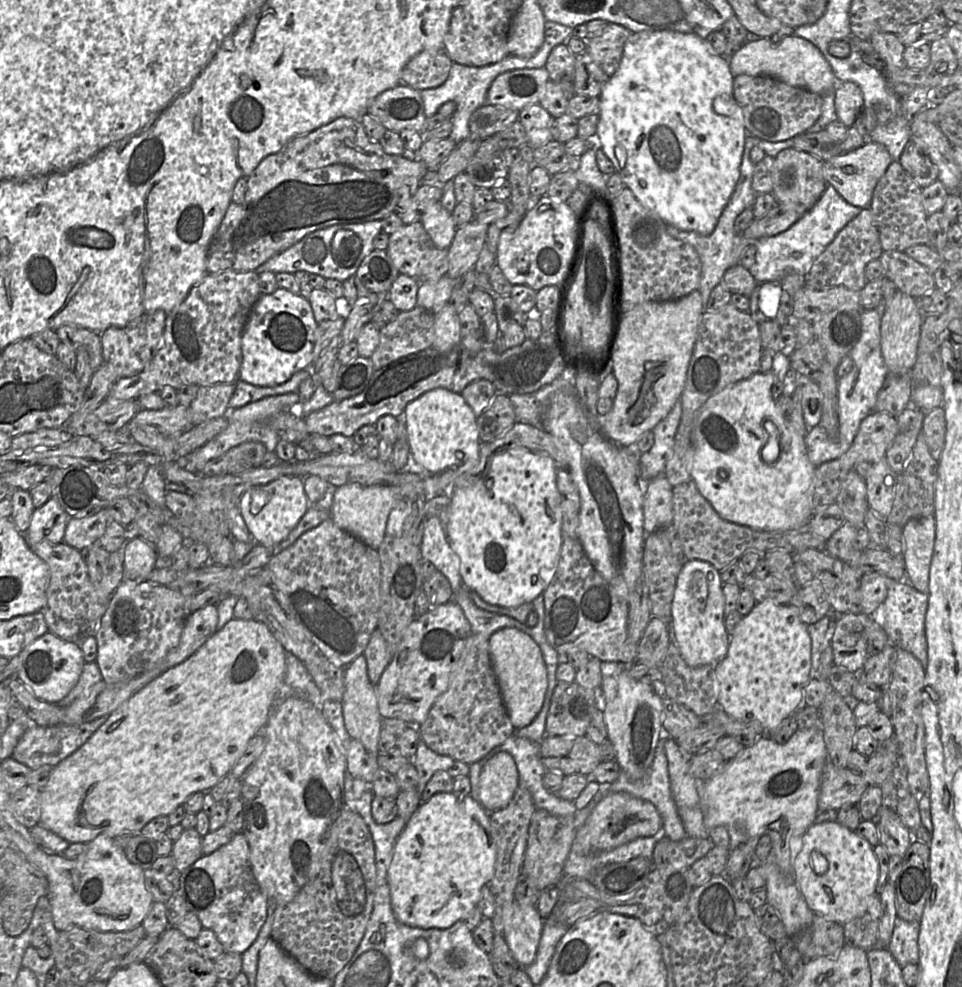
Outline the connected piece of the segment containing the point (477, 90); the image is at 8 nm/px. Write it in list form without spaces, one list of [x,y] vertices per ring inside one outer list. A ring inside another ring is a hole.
[[[544,36],[544,42],[540,49],[531,57],[518,57],[508,55],[499,62],[489,64],[482,67],[473,67],[452,63],[447,80],[440,86],[420,90],[421,97],[424,102],[426,118],[434,117],[441,105],[445,102],[453,101],[456,104],[455,112],[452,115],[452,131],[449,139],[459,144],[470,136],[469,119],[472,113],[486,104],[487,91],[493,80],[501,73],[515,69],[524,68],[542,68],[545,66],[547,58],[550,54],[547,36]]]

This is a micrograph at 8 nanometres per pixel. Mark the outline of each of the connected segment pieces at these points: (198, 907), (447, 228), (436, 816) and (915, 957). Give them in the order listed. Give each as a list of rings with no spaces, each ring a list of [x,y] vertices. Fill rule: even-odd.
[[[242,833],[209,855],[202,855],[180,875],[179,891],[188,911],[197,915],[203,928],[213,931],[224,953],[242,953],[257,938],[268,913],[269,900],[258,886],[250,866],[250,848]]]
[[[437,202],[429,206],[419,221],[432,239],[436,249],[448,249],[451,245],[456,225],[452,214]]]
[[[440,792],[433,795],[428,801],[422,802],[417,810],[407,821],[406,826],[397,838],[393,858],[388,869],[388,883],[390,887],[390,897],[393,912],[396,918],[403,924],[423,929],[447,929],[460,920],[468,917],[469,913],[475,909],[481,897],[482,888],[489,884],[496,865],[496,845],[491,833],[489,813],[480,802],[472,796],[457,796],[453,792]]]
[[[897,917],[888,950],[903,968],[907,964],[919,963],[920,922],[909,922]]]

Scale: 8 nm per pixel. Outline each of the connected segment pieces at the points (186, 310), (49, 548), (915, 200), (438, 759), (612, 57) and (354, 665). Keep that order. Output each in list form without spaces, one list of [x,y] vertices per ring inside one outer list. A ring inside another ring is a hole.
[[[224,271],[207,274],[191,288],[187,297],[167,313],[161,346],[150,363],[138,374],[118,379],[107,397],[130,401],[164,386],[179,389],[189,384],[229,384],[239,380],[242,364],[241,337],[249,314],[261,296],[259,274],[256,271]]]
[[[28,542],[28,545],[49,568],[46,605],[41,610],[48,632],[75,643],[95,637],[111,597],[96,591],[88,575],[85,554],[64,542]]]
[[[893,161],[877,182],[869,209],[874,215],[883,251],[905,252],[907,248],[917,244],[929,245],[928,216],[924,210],[921,192],[922,189],[899,161]]]
[[[420,739],[413,757],[413,763],[418,773],[417,791],[420,796],[433,774],[437,771],[447,771],[454,761],[450,756],[437,754]]]
[[[608,23],[601,34],[589,36],[586,51],[603,72],[611,77],[619,68],[625,44],[632,35],[633,33],[625,27]]]
[[[363,654],[344,669],[344,694],[341,705],[345,728],[351,739],[359,741],[369,753],[378,757],[378,742],[383,718],[378,710],[376,685],[369,680],[367,662]]]

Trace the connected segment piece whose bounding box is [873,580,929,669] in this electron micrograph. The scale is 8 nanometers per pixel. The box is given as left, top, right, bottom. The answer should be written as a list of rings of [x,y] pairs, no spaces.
[[[889,580],[887,597],[879,608],[879,611],[873,615],[874,620],[887,634],[890,643],[895,645],[897,649],[903,649],[912,653],[920,661],[924,669],[928,665],[927,640],[925,635],[925,616],[928,608],[928,600],[928,595],[918,591],[910,582]]]

